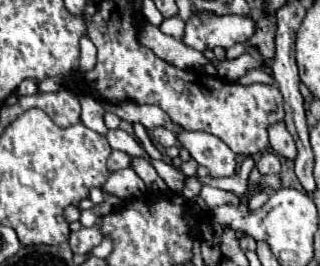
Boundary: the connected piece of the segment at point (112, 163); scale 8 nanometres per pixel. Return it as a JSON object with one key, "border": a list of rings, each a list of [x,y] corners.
{"border":[[[113,151],[109,161],[107,161],[107,167],[109,167],[111,173],[119,171],[119,169],[125,169],[129,165],[131,165],[131,157],[127,153],[123,153],[123,151]]]}

